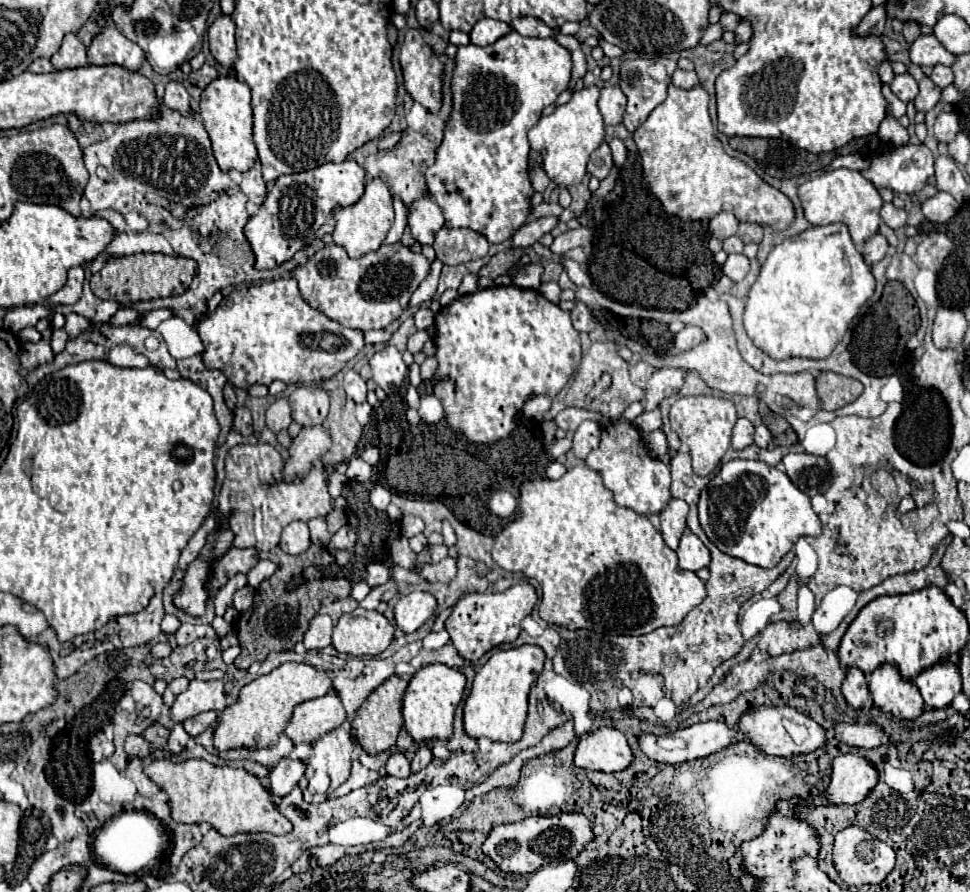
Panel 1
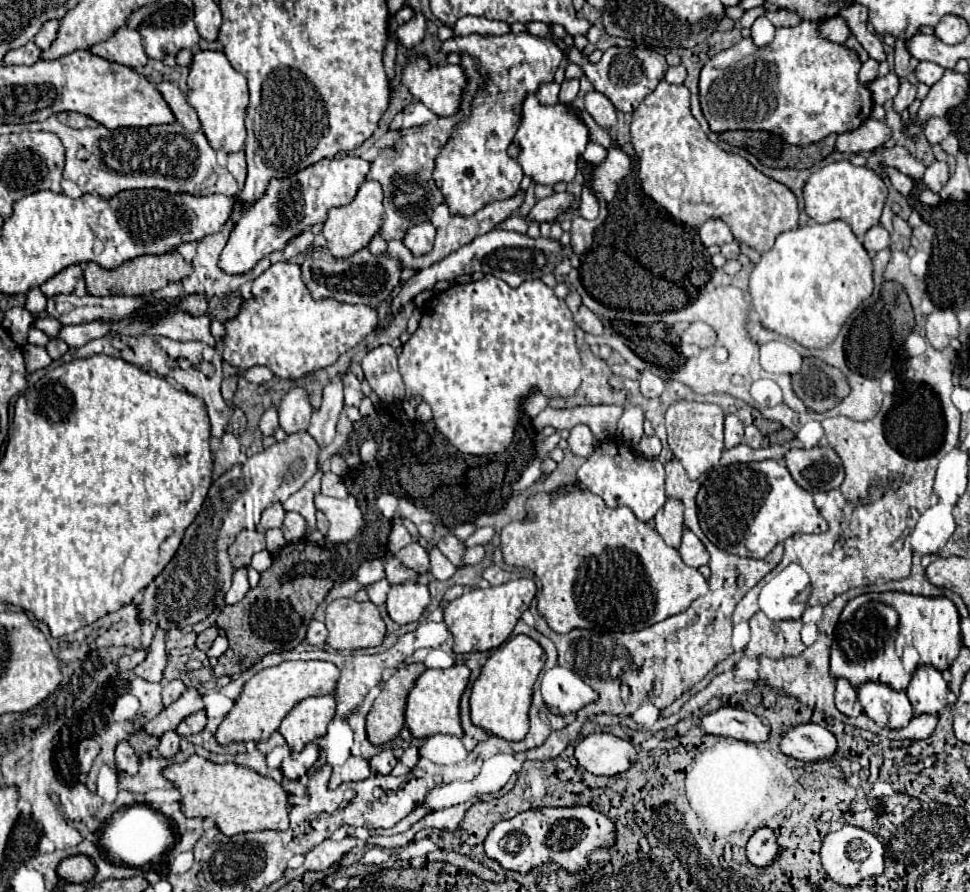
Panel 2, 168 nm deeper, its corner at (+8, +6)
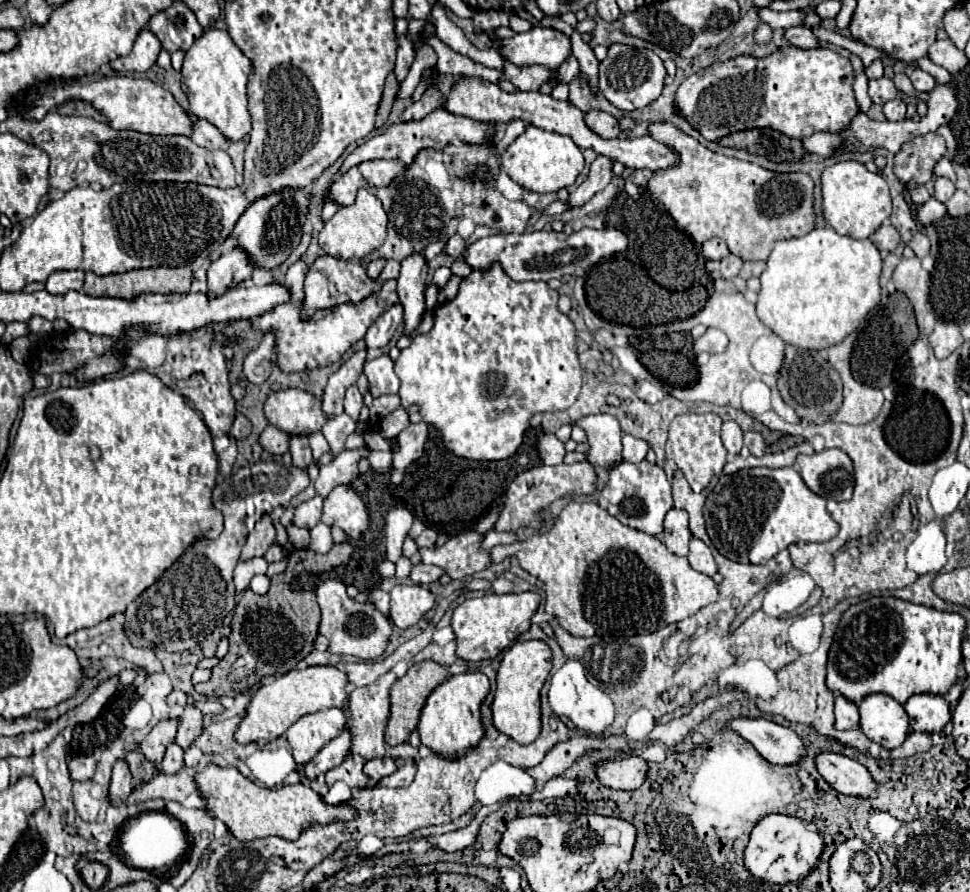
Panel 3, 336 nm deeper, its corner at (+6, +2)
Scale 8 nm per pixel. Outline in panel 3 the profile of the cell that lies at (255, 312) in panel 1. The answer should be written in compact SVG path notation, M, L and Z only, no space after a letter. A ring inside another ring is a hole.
M297 260L285 278L285 286L291 290L291 300L273 308L271 312L253 318L253 324L267 332L269 328L275 332L275 348L273 348L273 362L285 372L297 372L307 368L321 368L337 362L357 340L365 336L369 326L381 316L381 312L389 310L397 302L397 282L395 280L381 280L381 290L377 294L369 294L369 298L361 300L359 304L341 304L335 310L319 310L309 322L303 322L299 316L299 302L303 298L303 278L307 272L307 264Z

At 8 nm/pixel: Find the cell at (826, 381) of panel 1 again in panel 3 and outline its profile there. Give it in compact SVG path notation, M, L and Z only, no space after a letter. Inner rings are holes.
M791 344L785 346L785 360L779 370L777 388L779 388L785 404L791 406L801 420L807 420L813 424L823 424L829 418L833 418L843 402L841 378L839 378L837 370L821 356L821 352L803 350L803 348L797 348Z

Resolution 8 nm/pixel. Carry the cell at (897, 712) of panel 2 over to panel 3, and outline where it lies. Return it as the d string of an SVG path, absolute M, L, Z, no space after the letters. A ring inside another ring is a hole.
M869 694L859 704L859 714L863 734L887 750L901 746L909 734L905 708L889 694Z

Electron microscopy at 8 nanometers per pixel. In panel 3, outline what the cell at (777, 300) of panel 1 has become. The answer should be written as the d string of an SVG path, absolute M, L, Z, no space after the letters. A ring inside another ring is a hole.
M829 226L815 228L801 238L781 240L775 244L771 256L767 258L767 268L761 274L757 316L787 344L809 350L829 348L833 344L839 344L847 334L851 334L859 326L861 318L865 318L879 304L881 268L883 268L881 254L869 238L853 240L849 236L837 234Z

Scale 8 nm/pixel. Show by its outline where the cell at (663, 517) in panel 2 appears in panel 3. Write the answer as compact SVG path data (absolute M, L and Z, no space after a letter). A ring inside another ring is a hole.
M677 508L669 510L665 516L665 530L663 530L665 546L677 556L687 556L689 540L691 540L691 530L687 522L687 512Z

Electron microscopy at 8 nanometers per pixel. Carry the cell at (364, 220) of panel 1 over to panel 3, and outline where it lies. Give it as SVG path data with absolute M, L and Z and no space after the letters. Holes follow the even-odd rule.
M359 190L357 192L357 200L353 206L341 206L323 226L323 230L319 232L319 246L331 254L333 258L339 260L347 260L347 258L365 258L367 254L371 254L373 250L377 250L377 246L381 246L381 242L385 242L385 234L387 234L387 214L381 206L381 200L371 194L369 190Z

